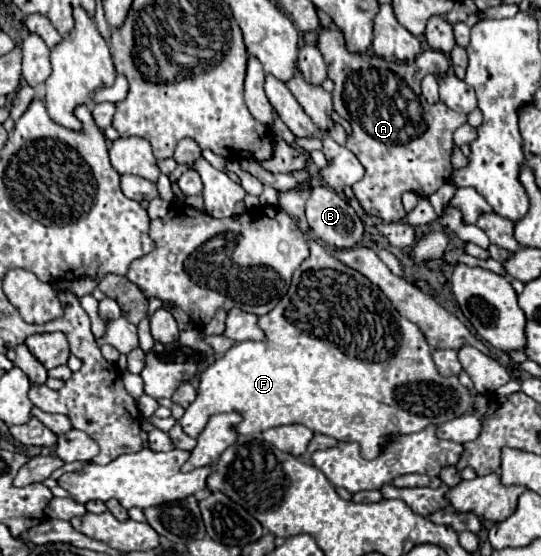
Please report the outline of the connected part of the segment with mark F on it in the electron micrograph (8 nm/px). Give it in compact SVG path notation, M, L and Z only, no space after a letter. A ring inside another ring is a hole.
M308 238L308 246L310 246L310 256L300 264L300 268L294 272L292 276L292 284L290 290L284 294L284 298L276 304L276 308L264 316L258 318L258 326L266 332L266 342L238 342L236 346L232 346L222 358L218 358L210 368L206 368L200 376L198 376L198 396L196 400L186 408L186 414L182 416L180 424L184 428L184 432L192 438L196 438L210 416L214 414L222 414L222 412L240 412L244 416L244 420L236 426L236 430L240 434L256 434L256 432L264 432L268 428L274 426L282 426L282 424L304 424L308 426L312 432L318 434L326 434L332 436L336 440L342 442L358 442L362 446L362 456L366 460L378 458L384 452L384 446L388 446L388 442L398 436L398 434L412 434L412 432L420 432L424 430L428 424L440 426L452 418L460 418L460 414L474 414L474 392L468 390L466 386L460 384L458 376L442 376L436 370L436 364L432 360L432 348L428 346L424 334L420 334L420 328L414 322L408 322L408 318L404 318L394 306L392 302L388 302L388 296L374 286L368 278L364 278L360 272L344 266L342 262L334 260L316 240Z

